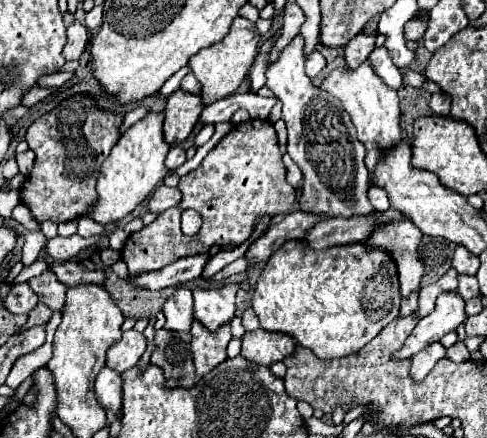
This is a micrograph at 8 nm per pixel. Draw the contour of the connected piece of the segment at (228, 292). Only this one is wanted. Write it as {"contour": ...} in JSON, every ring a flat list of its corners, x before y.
{"contour":[[239,285,195,289,195,319,209,331,217,331,221,325,235,317,235,293]]}

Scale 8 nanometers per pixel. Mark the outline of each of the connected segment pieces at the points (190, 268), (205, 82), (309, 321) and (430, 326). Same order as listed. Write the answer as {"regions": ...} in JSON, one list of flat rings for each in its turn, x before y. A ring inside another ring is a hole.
{"regions":[[[209,253,183,257,183,259,175,261,173,265,167,265,161,271,151,271,151,273,143,273,139,277,129,277,127,281,133,281,149,291,159,291,159,289,175,287,175,285,181,285,185,281,201,277,201,271,203,271,207,261,209,261]],[[235,17,229,33,219,43,197,51,189,59,191,71,195,73,197,81,201,83,203,105,211,105,223,97,233,95,233,91,243,83,243,79,245,79,253,59,255,59,257,41,259,41,259,31,257,31,255,23,251,23,249,19,243,19,243,17]],[[287,241,275,251,253,291,253,309,261,321,261,329,291,335,297,345,311,349,319,359,347,357,363,349,385,325,399,315,399,279,393,259,381,249,367,253,361,243,337,245,325,251,313,251,301,241]],[[441,293,437,297,435,309,423,317,411,335,405,339,403,349,393,353,393,359,409,359,415,353,419,353,423,347,439,341,445,333,455,331,459,323,465,321,465,301,461,299,459,293]]]}

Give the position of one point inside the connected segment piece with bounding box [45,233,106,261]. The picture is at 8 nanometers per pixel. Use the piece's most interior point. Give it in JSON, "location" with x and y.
{"location":[61,248]}

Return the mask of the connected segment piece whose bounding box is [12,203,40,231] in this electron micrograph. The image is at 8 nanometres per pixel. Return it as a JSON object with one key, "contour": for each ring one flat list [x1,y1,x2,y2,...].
{"contour":[[22,203,17,205,12,212,12,218,16,219,25,229,35,231,35,229,40,228,40,223,36,221,29,208,26,207]]}

